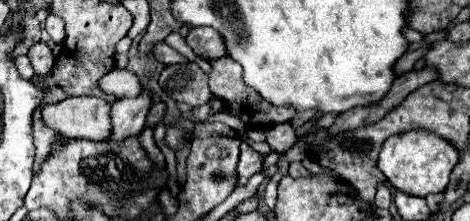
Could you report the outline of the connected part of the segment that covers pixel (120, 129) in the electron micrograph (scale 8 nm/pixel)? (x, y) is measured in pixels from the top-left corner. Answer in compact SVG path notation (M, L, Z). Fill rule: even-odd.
M142 87L140 95L128 99L122 97L112 105L112 141L124 141L126 137L138 135L144 129L146 115L150 111L154 93Z

